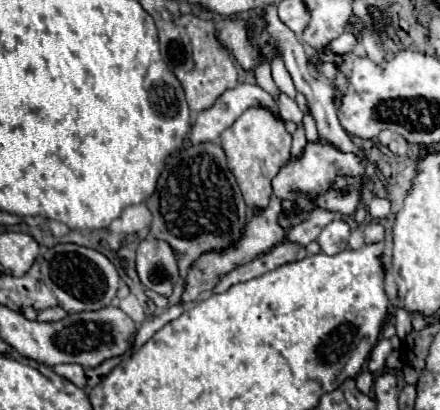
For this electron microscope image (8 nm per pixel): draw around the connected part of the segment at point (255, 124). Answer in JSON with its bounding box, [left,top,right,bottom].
[220,107,292,211]

